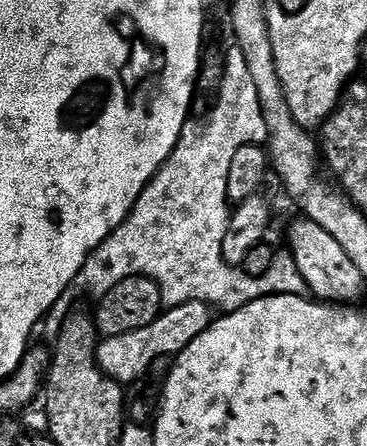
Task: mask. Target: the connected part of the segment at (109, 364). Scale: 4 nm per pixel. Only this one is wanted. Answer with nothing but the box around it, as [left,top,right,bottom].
[97,301,211,382]

